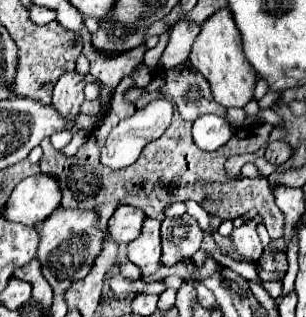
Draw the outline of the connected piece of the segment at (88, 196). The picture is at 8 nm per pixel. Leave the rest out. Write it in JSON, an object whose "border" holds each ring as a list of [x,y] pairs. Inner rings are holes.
{"border":[[[124,77],[122,83],[116,87],[114,97],[112,97],[112,111],[104,117],[102,125],[96,127],[88,141],[78,149],[78,153],[74,157],[66,157],[62,151],[54,149],[50,139],[46,137],[46,141],[40,143],[44,155],[40,159],[40,169],[42,173],[50,173],[56,175],[62,187],[62,205],[66,207],[94,207],[100,211],[100,219],[102,219],[102,229],[106,229],[108,219],[112,217],[114,209],[120,205],[134,205],[138,209],[142,209],[146,213],[146,217],[154,217],[154,219],[164,219],[164,207],[168,203],[174,201],[184,201],[184,199],[192,199],[198,201],[208,213],[218,215],[222,221],[224,219],[236,219],[244,213],[256,211],[256,215],[262,217],[268,235],[272,239],[280,239],[282,237],[282,227],[284,227],[284,215],[282,211],[276,207],[274,203],[274,193],[272,187],[266,179],[246,179],[246,177],[236,177],[230,179],[226,175],[224,163],[228,157],[238,155],[238,153],[254,153],[258,151],[270,137],[272,125],[264,123],[264,125],[250,125],[250,127],[242,127],[236,129],[230,143],[226,143],[224,147],[216,149],[216,151],[202,151],[194,145],[192,139],[192,123],[184,121],[178,113],[174,113],[170,127],[166,129],[166,133],[154,141],[150,141],[138,161],[132,167],[126,169],[106,169],[100,163],[100,151],[102,145],[108,137],[108,133],[112,131],[112,127],[124,119],[134,115],[142,105],[146,105],[148,99],[140,99],[136,105],[128,105],[122,99],[122,93],[132,87],[134,81],[132,77]],[[138,185],[144,185],[144,191],[138,193]]]}

